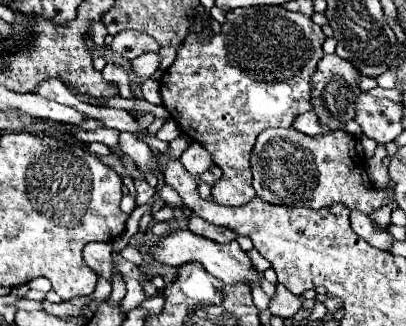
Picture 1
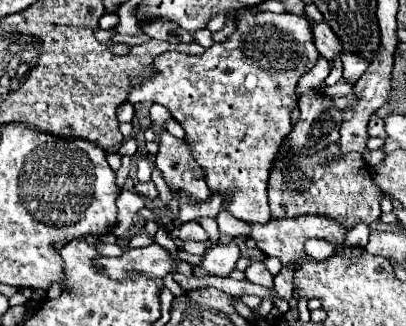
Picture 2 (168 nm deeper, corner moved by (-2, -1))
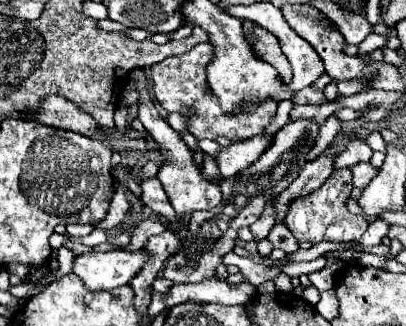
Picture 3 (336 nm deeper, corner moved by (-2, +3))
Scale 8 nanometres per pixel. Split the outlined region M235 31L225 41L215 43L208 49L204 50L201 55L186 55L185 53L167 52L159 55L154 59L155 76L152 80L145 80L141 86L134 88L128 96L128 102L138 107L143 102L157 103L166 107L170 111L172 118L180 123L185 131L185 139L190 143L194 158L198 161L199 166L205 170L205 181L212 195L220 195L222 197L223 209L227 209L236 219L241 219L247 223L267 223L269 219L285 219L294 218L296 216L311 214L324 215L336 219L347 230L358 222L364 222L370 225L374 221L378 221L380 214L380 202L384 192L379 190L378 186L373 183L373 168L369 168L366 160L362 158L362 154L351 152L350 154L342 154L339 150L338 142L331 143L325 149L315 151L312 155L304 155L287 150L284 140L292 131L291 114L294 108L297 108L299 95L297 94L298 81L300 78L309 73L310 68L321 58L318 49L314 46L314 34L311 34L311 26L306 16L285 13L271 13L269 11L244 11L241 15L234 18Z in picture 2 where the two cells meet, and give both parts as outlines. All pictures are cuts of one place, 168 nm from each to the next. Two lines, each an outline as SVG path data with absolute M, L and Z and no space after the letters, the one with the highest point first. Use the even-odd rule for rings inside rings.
M244 11L241 15L234 18L235 31L225 41L215 43L204 50L201 55L186 55L185 53L167 52L154 59L155 76L152 80L145 80L141 86L134 88L128 96L128 102L138 107L143 102L157 103L166 107L170 111L172 118L180 123L185 131L185 139L190 143L194 158L199 166L205 170L205 181L212 195L222 197L223 209L227 209L236 219L241 219L247 223L267 223L271 219L271 213L267 197L267 182L270 168L274 157L277 155L278 148L284 143L285 138L292 131L291 114L294 108L297 108L299 95L297 94L298 81L309 73L310 68L321 58L318 49L314 46L314 34L311 34L311 26L306 16L285 13L271 13L269 11Z
M338 142L325 149L304 155L287 150L285 144L278 148L267 182L268 204L273 219L294 218L311 214L336 219L347 230L358 222L370 225L378 221L380 202L384 192L373 183L373 168L369 168L362 154L342 154Z

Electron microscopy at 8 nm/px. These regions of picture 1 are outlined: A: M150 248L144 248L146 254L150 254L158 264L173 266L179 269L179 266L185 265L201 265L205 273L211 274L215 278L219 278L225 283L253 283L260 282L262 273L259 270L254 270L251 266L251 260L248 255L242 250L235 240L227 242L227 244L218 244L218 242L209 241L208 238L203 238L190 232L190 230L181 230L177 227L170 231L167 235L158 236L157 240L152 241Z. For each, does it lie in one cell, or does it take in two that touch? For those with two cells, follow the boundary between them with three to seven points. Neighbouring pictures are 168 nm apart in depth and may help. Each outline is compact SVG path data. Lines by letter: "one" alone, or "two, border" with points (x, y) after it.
A: one

